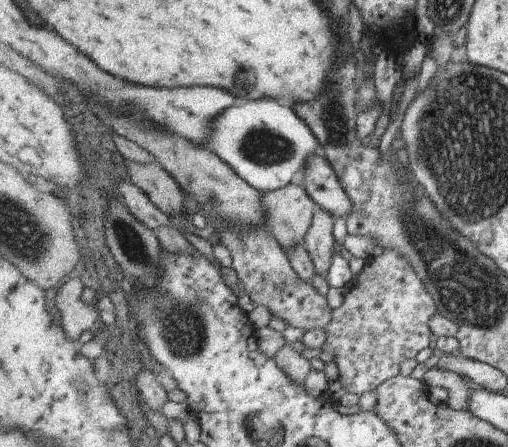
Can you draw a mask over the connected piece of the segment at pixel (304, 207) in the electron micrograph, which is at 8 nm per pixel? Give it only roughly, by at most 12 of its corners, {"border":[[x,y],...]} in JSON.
{"border":[[305,185],[264,193],[268,224],[288,254],[306,244],[319,204]]}

